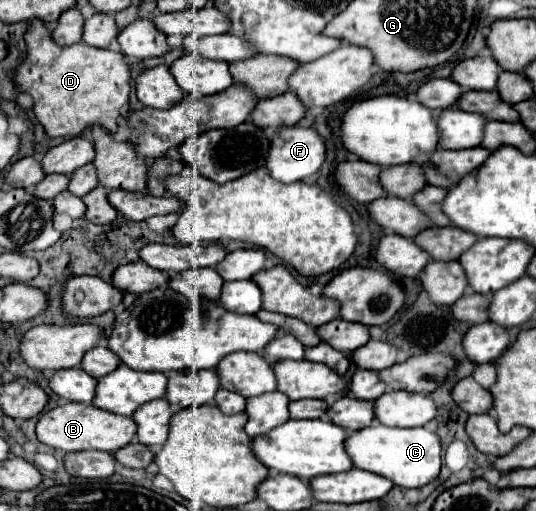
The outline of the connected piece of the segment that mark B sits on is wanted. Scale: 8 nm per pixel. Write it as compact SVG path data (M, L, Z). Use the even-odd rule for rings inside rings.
M66 402L48 410L36 424L36 438L56 450L76 452L76 450L104 450L116 452L118 448L130 444L136 438L136 424L128 416L118 416L106 410L100 410L92 404Z

